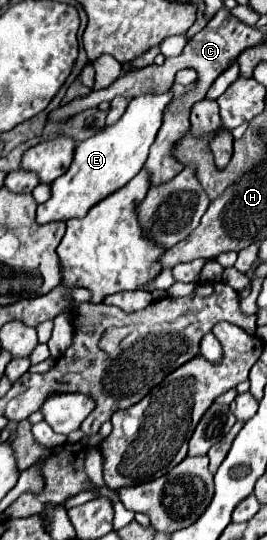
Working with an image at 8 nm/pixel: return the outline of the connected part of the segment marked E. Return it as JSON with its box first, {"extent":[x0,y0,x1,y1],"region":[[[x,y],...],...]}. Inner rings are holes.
{"extent":[37,91,171,225],"region":[[[171,91],[157,97],[137,97],[129,103],[127,111],[117,123],[79,143],[75,147],[75,159],[71,167],[67,169],[67,173],[51,183],[51,197],[37,207],[37,223],[45,225],[51,221],[81,219],[95,203],[127,185],[147,161],[149,147],[155,141],[155,135],[163,123],[163,111],[171,99]]]}

